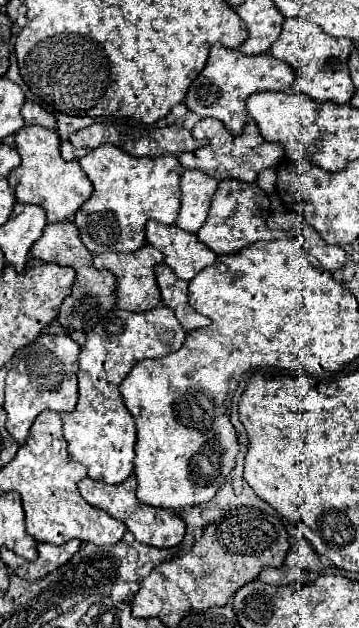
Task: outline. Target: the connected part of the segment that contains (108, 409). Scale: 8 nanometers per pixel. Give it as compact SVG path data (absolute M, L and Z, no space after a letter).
M155 307L143 313L111 309L95 329L87 333L87 341L79 353L79 401L73 413L61 413L63 437L73 461L87 467L89 477L103 483L123 483L133 473L135 457L135 421L125 407L119 383L133 365L145 357L165 357L177 351L187 333L169 307Z

